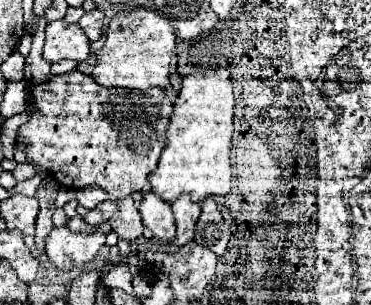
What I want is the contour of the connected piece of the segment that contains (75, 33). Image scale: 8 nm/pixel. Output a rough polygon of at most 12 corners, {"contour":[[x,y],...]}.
{"contour":[[67,20],[47,24],[43,58],[87,60],[89,38]]}

